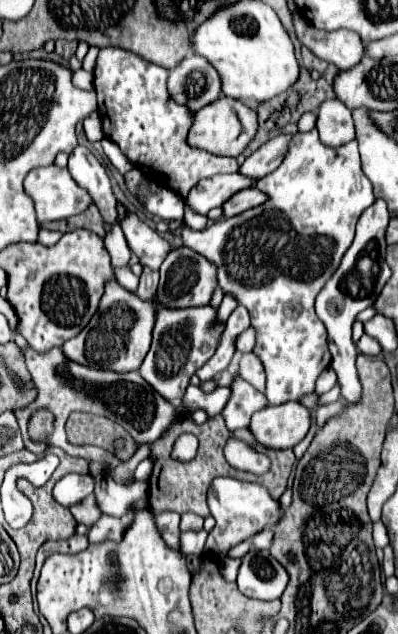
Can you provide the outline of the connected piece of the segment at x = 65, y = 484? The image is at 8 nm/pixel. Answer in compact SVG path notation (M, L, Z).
M75 473L59 479L53 489L53 497L65 507L81 501L89 493L93 493L93 477L91 475L75 475Z

